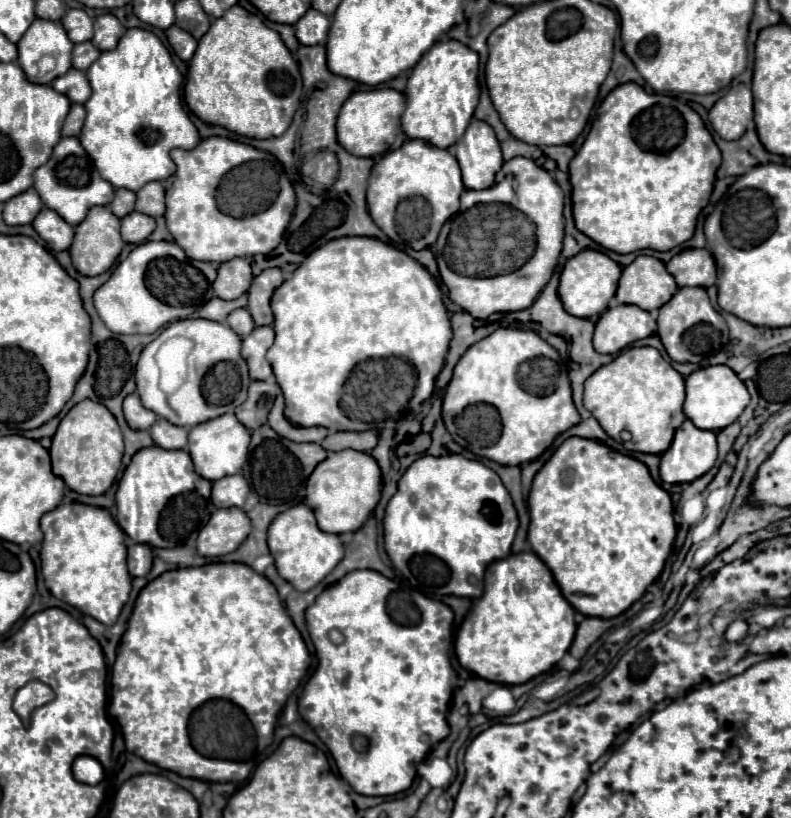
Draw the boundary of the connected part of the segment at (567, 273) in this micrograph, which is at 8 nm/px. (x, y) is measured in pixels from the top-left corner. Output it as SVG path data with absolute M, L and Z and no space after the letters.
M582 250L574 258L570 258L564 264L564 270L560 274L560 286L558 286L558 296L564 304L564 310L568 314L574 314L578 318L596 318L600 316L606 308L610 298L616 294L616 286L620 280L622 268L608 258L602 252L596 250Z

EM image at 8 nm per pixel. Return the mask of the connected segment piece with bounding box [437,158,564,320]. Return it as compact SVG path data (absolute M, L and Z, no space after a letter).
M512 158L510 162L504 162L500 178L494 186L486 190L464 190L460 196L462 202L462 212L472 208L474 204L488 204L488 202L500 202L508 204L520 212L524 212L534 224L536 224L536 252L534 256L516 272L504 274L504 276L494 276L494 278L470 278L470 276L460 276L452 272L444 260L437 260L442 282L448 288L448 296L452 302L456 302L464 312L478 320L486 320L490 314L496 312L518 312L528 308L536 296L542 292L542 288L548 284L552 278L552 272L558 264L558 256L562 252L562 238L564 238L564 218L562 218L562 208L564 208L564 192L562 188L554 182L554 178L538 168L534 160L530 158Z

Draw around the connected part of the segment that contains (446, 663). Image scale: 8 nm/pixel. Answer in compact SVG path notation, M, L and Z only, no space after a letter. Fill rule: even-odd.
M374 570L348 572L342 580L328 586L316 598L316 602L306 610L306 622L308 622L308 628L310 628L310 638L312 638L312 642L316 646L316 654L318 654L318 670L314 672L314 676L306 684L304 696L300 698L298 712L314 728L314 732L322 738L322 742L330 748L330 752L332 752L332 756L336 760L340 776L344 776L344 780L358 794L364 794L364 796L392 796L392 794L408 790L412 786L412 782L414 782L414 776L416 776L416 764L426 758L426 754L436 746L436 742L440 742L440 740L444 740L448 736L446 714L450 709L452 694L456 688L462 687L466 682L459 677L456 670L456 664L460 665L458 659L452 660L450 658L452 653L456 655L452 639L452 620L454 620L454 614L446 604L430 600L426 596L420 596L420 600L416 602L412 594L402 594L402 590L400 590L400 586L396 582L392 582L390 578L386 578L386 576L382 576L380 572L374 572ZM354 734L370 738L370 748L366 752L356 752L352 748L352 736Z

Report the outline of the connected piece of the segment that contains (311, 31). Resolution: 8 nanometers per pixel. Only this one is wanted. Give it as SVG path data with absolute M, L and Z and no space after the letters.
M310 8L298 22L296 22L296 38L304 46L316 46L316 44L326 44L328 28L330 28L330 18L314 8Z

